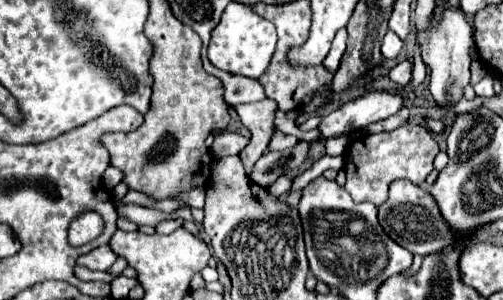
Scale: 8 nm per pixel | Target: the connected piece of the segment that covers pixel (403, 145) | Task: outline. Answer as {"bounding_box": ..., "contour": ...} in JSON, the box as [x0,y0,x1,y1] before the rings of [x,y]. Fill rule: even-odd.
{"bounding_box":[346,124,440,206],"contour":[[[404,124],[392,132],[380,132],[364,136],[360,142],[354,142],[346,154],[346,190],[354,202],[372,202],[376,206],[384,204],[388,198],[388,186],[398,178],[410,178],[416,184],[422,184],[426,176],[434,170],[432,162],[440,152],[438,142],[432,134],[418,124]]]}

